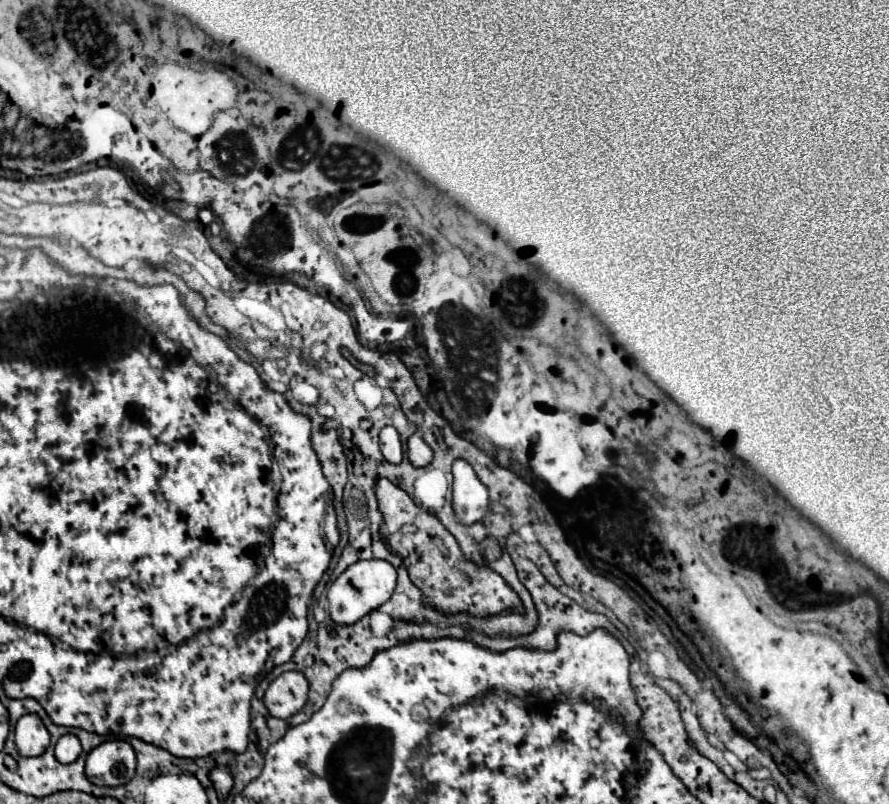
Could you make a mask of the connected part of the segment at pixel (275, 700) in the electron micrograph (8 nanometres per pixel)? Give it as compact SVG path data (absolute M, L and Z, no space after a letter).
M286 671L276 677L264 693L262 703L268 713L278 719L288 719L298 713L308 699L308 681L298 671Z

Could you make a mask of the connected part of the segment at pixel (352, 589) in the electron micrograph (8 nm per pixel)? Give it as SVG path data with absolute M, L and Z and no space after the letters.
M372 559L372 561L358 561L350 565L328 589L328 611L330 619L338 625L354 625L364 615L372 613L380 605L384 605L396 587L396 569L388 565L388 561Z

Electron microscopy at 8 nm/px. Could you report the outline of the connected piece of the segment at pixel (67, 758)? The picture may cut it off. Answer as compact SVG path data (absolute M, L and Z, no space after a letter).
M64 735L56 743L56 759L60 763L72 763L78 759L80 753L82 753L82 745L76 735Z

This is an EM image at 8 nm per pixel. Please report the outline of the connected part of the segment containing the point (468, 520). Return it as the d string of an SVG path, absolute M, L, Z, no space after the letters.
M456 459L452 465L452 507L454 515L462 525L472 525L482 521L488 511L488 489L476 477L474 469L464 461Z

